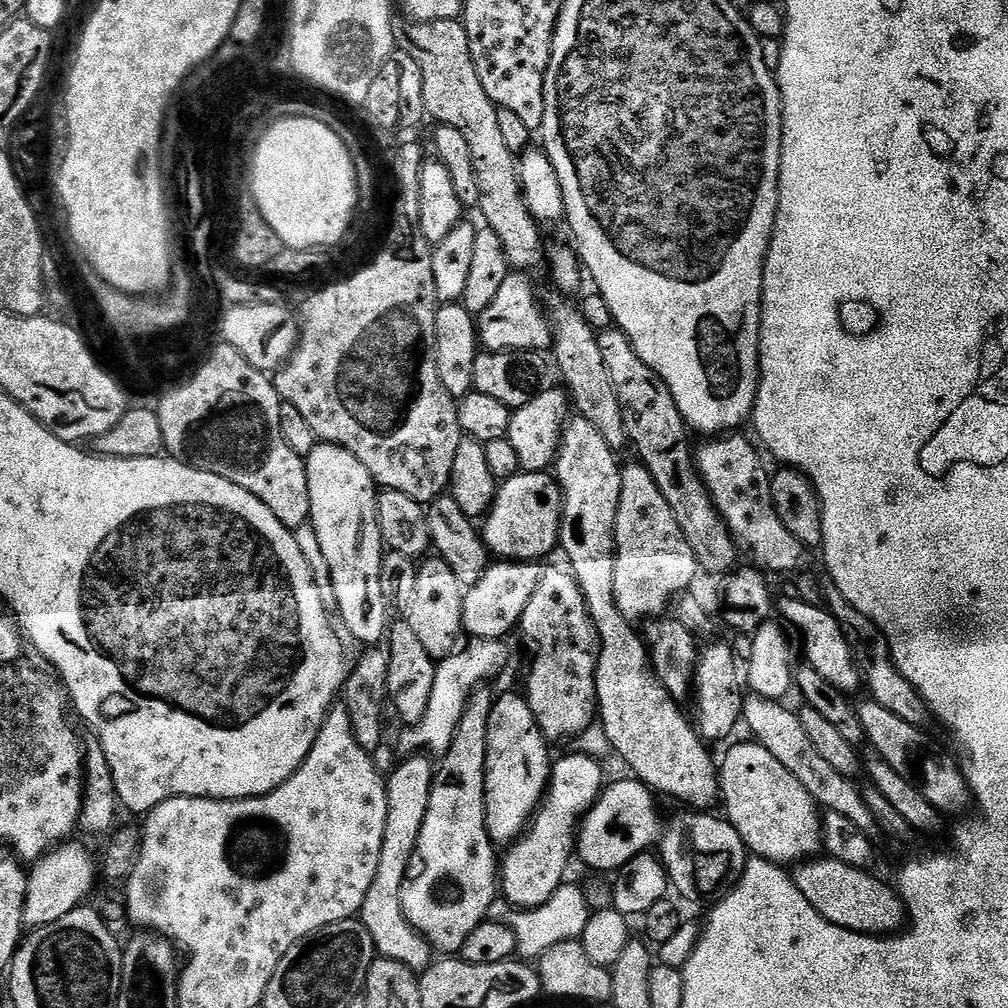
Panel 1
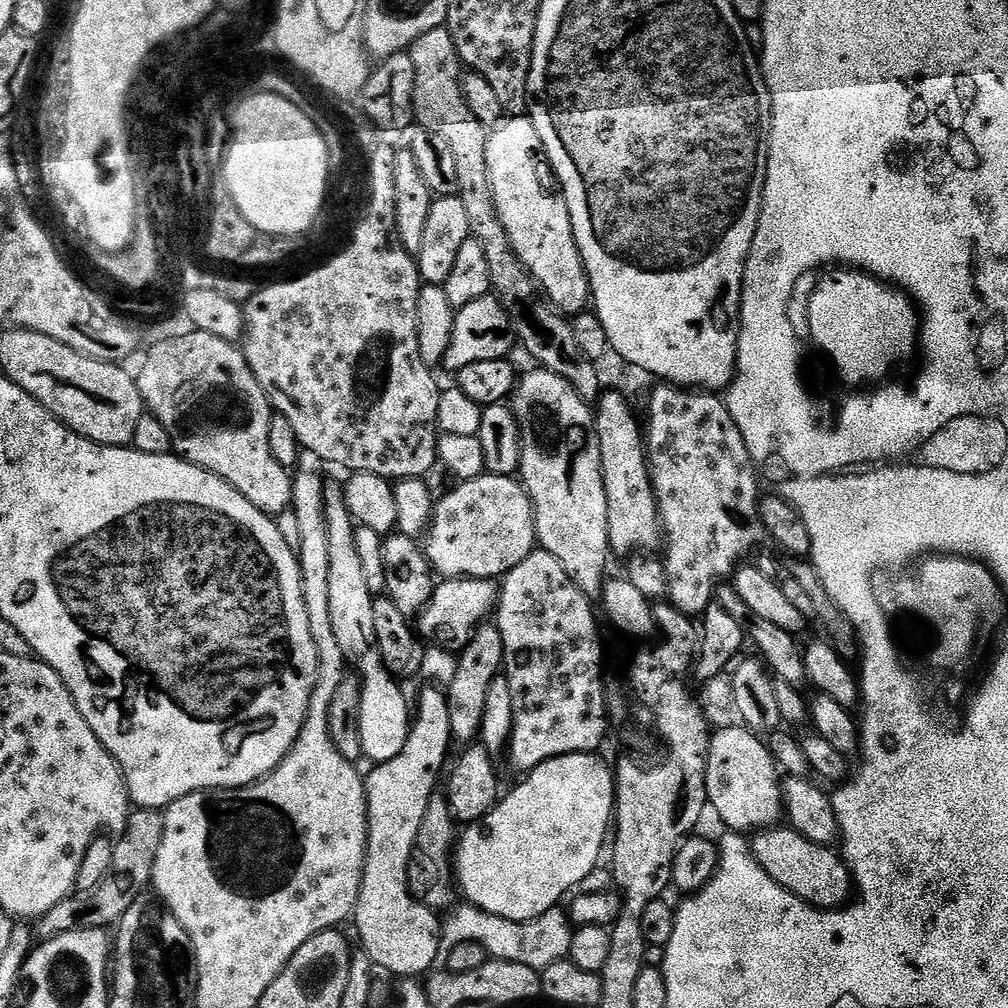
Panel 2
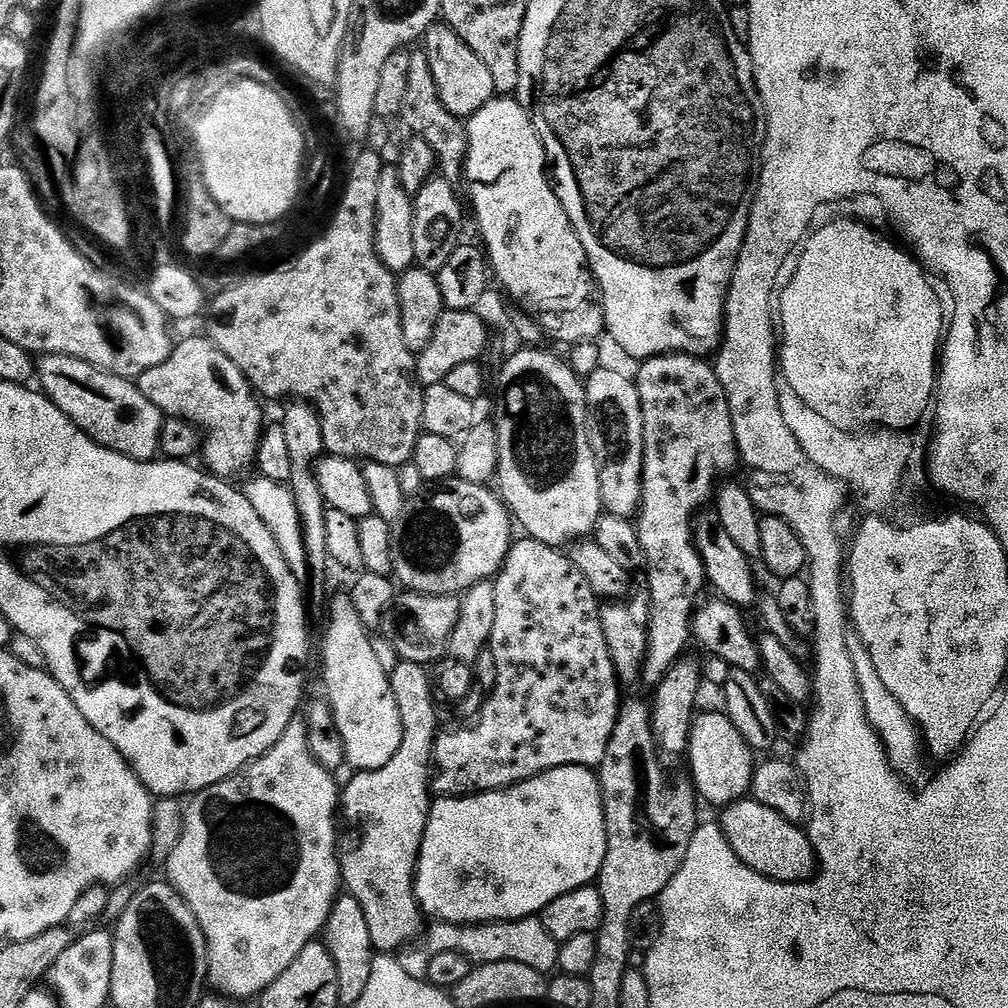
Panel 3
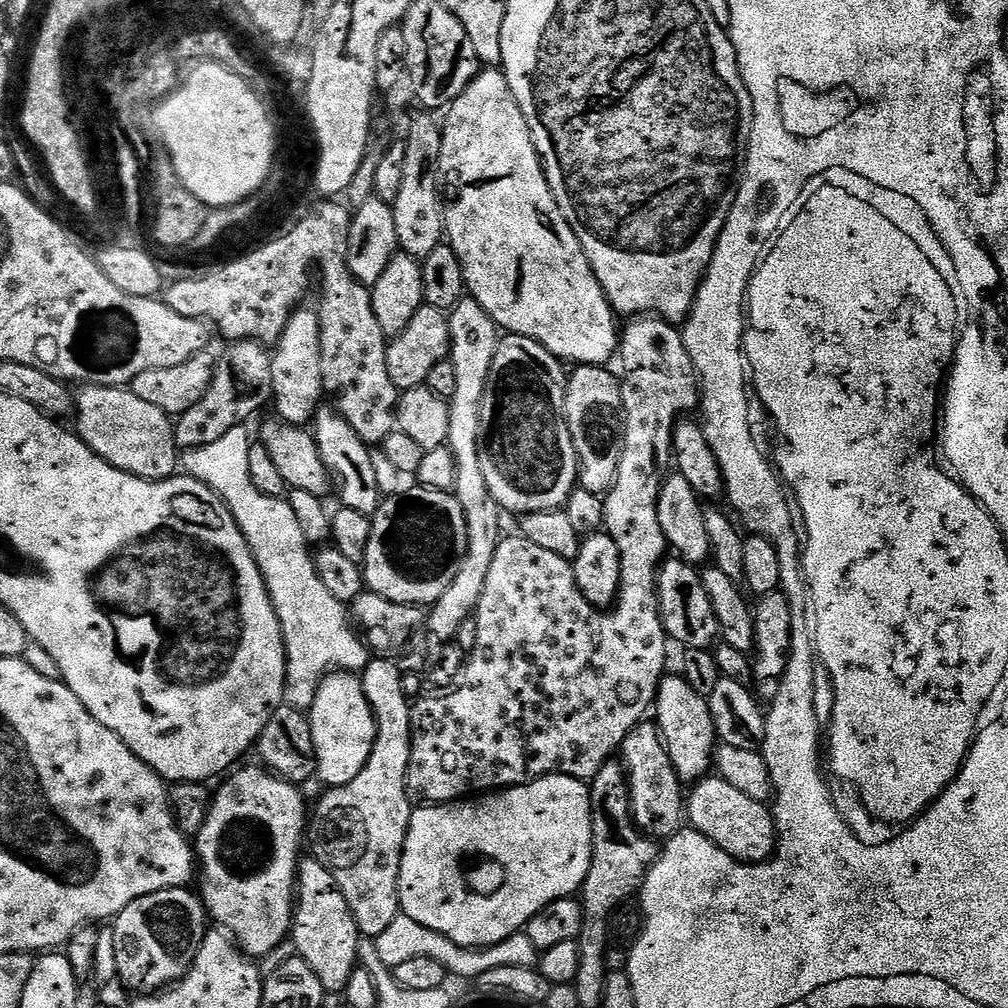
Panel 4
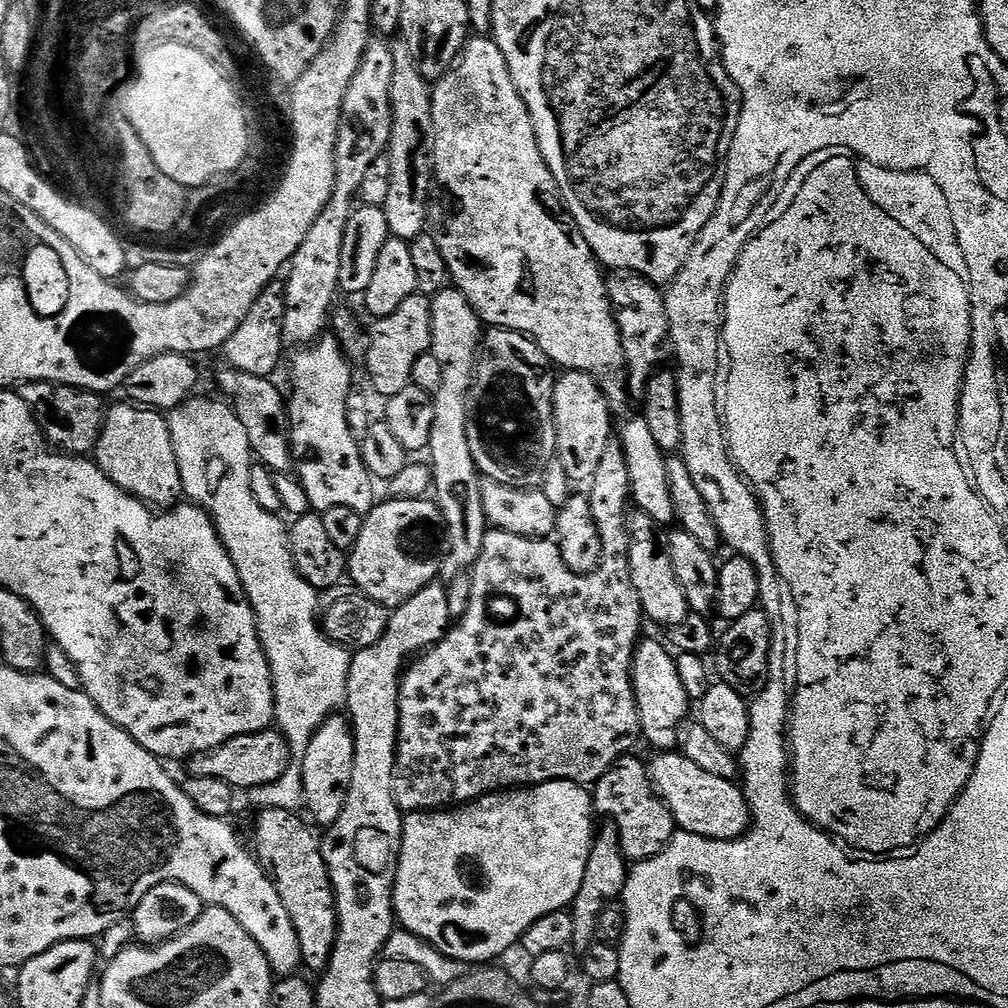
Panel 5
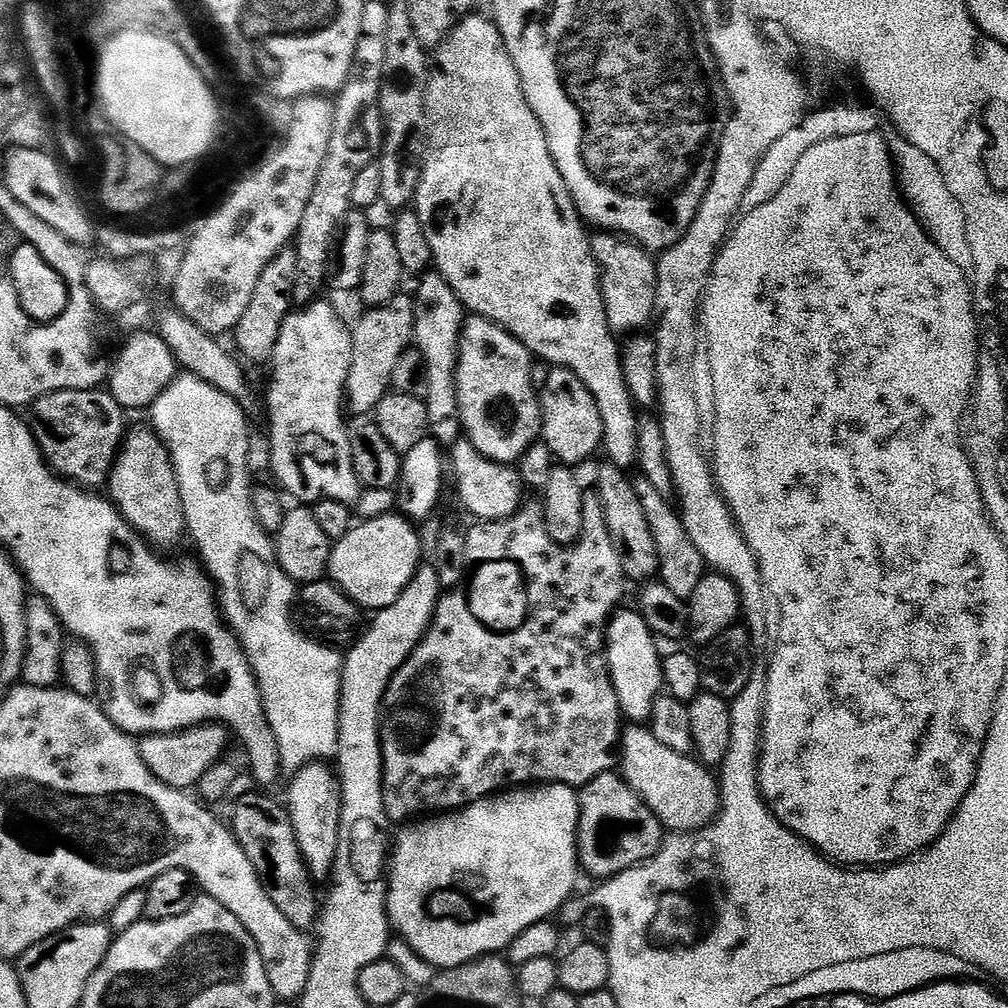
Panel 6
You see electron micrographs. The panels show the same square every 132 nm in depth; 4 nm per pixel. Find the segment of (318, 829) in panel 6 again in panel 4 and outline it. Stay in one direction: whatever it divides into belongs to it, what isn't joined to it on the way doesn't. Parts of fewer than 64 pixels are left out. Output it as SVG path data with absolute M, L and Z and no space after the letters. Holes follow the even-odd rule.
M333 670L324 677L307 713L316 747L316 770L328 788L341 788L358 774L370 758L376 742L376 716L364 693L364 681L347 670Z

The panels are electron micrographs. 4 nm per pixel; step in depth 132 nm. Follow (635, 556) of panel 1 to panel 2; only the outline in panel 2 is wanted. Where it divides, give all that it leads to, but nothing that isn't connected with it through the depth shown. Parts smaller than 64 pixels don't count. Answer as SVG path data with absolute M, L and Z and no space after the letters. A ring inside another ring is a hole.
M605 391L595 401L594 415L596 417L596 433L600 443L602 458L602 474L606 486L606 506L608 507L608 543L611 551L636 554L641 550L659 549L662 544L662 529L660 526L660 511L656 508L656 496L652 492L652 477L648 475L648 458L646 455L646 440L642 435L642 424L636 421L632 414L629 397L620 391Z

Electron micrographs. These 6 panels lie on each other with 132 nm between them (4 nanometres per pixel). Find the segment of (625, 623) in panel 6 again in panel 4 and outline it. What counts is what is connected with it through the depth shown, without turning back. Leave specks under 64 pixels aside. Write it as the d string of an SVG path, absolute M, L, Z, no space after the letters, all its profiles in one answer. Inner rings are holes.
M665 675L656 692L654 705L655 723L660 729L660 737L664 739L666 750L670 754L670 762L674 762L674 770L681 781L699 782L709 775L714 768L714 753L718 747L718 737L712 711L708 705L708 697L698 694L694 686L684 681L683 675Z

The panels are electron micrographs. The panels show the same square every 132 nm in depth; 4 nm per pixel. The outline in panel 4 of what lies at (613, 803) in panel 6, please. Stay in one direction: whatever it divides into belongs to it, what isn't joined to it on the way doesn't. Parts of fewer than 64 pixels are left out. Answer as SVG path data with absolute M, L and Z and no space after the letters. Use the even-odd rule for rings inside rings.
M641 722L626 734L622 763L628 773L628 795L632 797L632 818L646 836L671 838L686 820L686 788L670 762L670 754L655 723Z

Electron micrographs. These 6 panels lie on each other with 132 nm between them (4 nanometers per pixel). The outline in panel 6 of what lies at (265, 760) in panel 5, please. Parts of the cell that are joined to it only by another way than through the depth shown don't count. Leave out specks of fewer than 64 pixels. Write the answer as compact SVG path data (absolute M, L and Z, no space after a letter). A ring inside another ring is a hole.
M200 724L197 728L183 728L181 732L167 732L143 737L139 741L140 753L146 766L163 784L171 788L192 790L202 778L202 774L206 774L206 770L210 770L210 766L219 764L221 760L225 759L227 752L224 751L228 748L228 736L230 740L229 729L225 728L223 724Z

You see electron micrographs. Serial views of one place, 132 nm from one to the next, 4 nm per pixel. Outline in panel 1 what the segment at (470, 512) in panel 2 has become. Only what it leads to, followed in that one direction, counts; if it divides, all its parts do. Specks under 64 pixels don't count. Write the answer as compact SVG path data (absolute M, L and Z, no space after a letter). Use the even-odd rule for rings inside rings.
M545 472L516 473L510 479L503 481L497 487L495 496L492 497L492 507L483 517L482 535L484 546L493 557L504 562L540 562L543 556L548 556L552 551L557 551L560 543L560 516L564 512L564 497L560 494L560 485L556 483L555 475Z

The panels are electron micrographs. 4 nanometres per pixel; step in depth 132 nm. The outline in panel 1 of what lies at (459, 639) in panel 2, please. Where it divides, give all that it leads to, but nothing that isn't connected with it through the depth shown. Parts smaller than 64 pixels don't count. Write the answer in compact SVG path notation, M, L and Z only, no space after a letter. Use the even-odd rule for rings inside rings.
M492 562L474 587L464 593L463 631L469 637L503 641L517 631L522 614L540 581L542 568L536 562Z

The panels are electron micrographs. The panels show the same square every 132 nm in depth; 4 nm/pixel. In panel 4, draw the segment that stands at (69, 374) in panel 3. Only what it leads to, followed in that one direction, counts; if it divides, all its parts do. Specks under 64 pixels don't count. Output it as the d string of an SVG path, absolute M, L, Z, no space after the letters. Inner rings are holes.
M86 384L79 390L81 392L77 391L74 396L74 421L76 420L77 428L75 431L103 460L110 462L110 466L143 480L168 480L177 475L176 430L168 413L158 410L158 406L150 406L150 402L138 398L138 394L124 386L108 388L104 384Z

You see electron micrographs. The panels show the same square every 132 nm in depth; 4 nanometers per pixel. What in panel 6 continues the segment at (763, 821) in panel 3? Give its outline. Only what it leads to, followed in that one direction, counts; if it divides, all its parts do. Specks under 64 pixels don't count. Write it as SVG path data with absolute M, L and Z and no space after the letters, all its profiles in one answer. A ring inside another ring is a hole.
M625 727L618 752L622 757L622 764L624 760L624 768L622 767L624 781L644 799L644 805L659 818L660 823L669 833L696 832L699 828L704 828L712 823L716 815L720 813L720 785L717 777L713 773L711 776L708 773L711 771L701 764L699 759L678 754L674 750L670 750L670 746L662 746L662 742L658 742L658 738L654 738L651 727Z

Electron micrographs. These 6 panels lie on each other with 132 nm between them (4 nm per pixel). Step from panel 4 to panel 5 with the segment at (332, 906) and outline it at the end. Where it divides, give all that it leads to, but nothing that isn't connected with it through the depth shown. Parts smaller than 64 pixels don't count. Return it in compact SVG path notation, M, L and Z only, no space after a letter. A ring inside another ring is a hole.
M261 808L255 814L254 855L260 867L272 877L278 898L282 898L282 906L286 906L290 922L294 922L303 967L315 974L323 973L336 938L336 896L332 893L332 879L328 877L321 837L316 837L304 825L305 817L296 816L300 814L291 808Z

